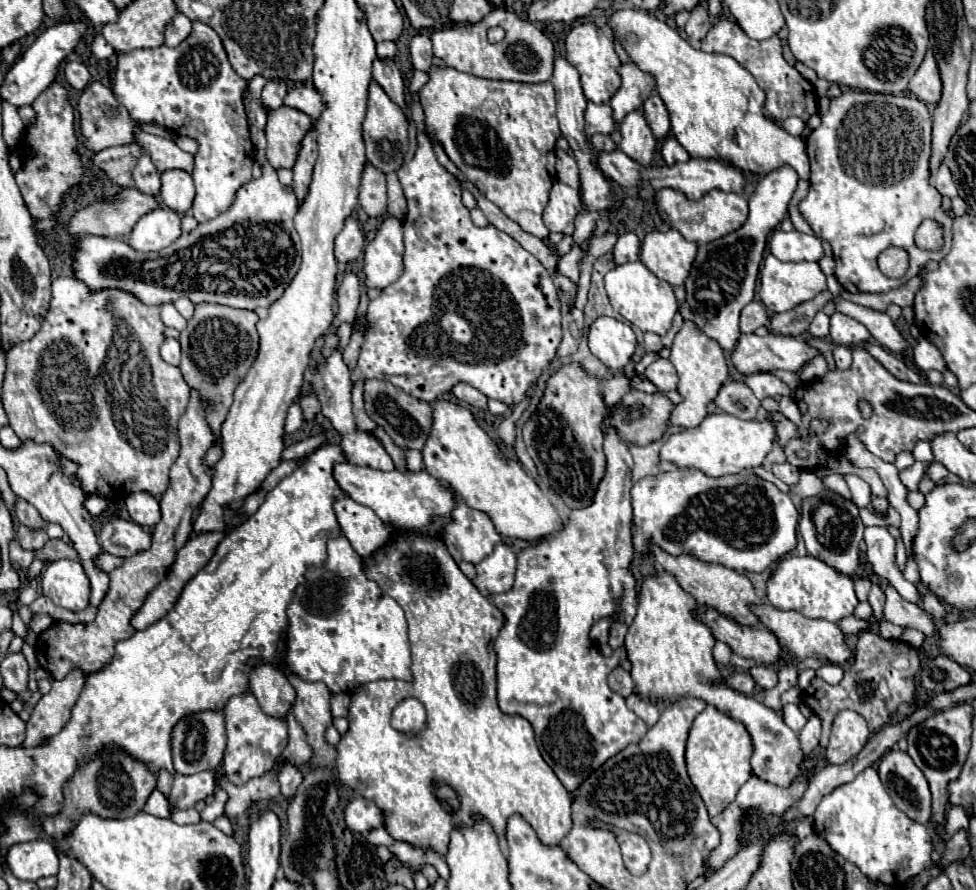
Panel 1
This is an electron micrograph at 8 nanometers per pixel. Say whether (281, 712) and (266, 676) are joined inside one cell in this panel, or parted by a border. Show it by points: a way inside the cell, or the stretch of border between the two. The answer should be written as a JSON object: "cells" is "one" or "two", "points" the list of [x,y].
{"cells":"one","points":[[272,696]]}

